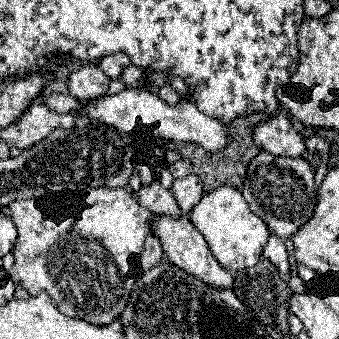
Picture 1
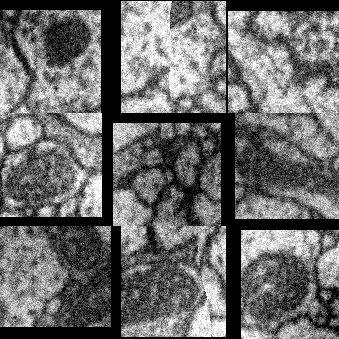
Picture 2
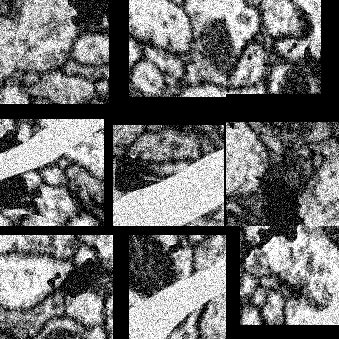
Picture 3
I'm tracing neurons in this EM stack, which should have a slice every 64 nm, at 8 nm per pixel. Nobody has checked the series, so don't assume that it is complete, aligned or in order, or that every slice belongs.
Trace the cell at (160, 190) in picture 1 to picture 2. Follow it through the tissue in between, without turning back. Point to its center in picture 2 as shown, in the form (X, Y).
(203, 213)

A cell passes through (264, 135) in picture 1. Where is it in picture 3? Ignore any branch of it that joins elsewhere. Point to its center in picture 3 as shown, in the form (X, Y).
(81, 304)

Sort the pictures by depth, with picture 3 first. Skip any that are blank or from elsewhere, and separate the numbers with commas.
3, 2, 1

